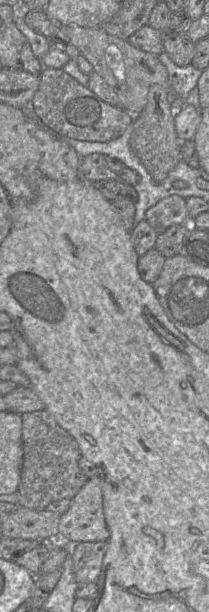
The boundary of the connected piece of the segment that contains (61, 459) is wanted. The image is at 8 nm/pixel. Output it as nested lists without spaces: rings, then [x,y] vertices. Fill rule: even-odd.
[[[46,410],[21,414],[23,464],[17,493],[19,505],[32,510],[45,510],[47,506],[63,499],[72,499],[88,481],[79,466],[81,451],[77,441],[64,430]]]

